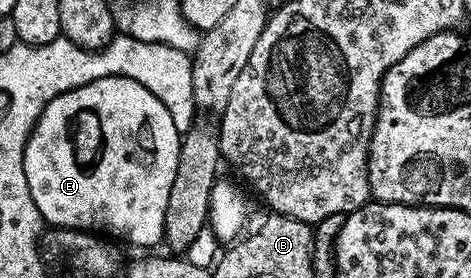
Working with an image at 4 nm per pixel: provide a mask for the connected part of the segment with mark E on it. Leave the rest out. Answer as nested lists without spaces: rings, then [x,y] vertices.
[[[105,77],[96,79],[84,87],[76,87],[67,93],[61,93],[52,103],[44,107],[38,117],[30,138],[26,141],[24,155],[24,175],[28,175],[28,191],[32,191],[32,199],[40,211],[43,222],[47,226],[59,229],[77,229],[79,231],[99,231],[115,233],[134,245],[162,245],[166,236],[164,213],[168,211],[168,195],[172,195],[172,179],[176,179],[176,163],[178,162],[178,147],[180,134],[176,123],[172,123],[172,115],[148,87],[136,83],[127,77]]]

